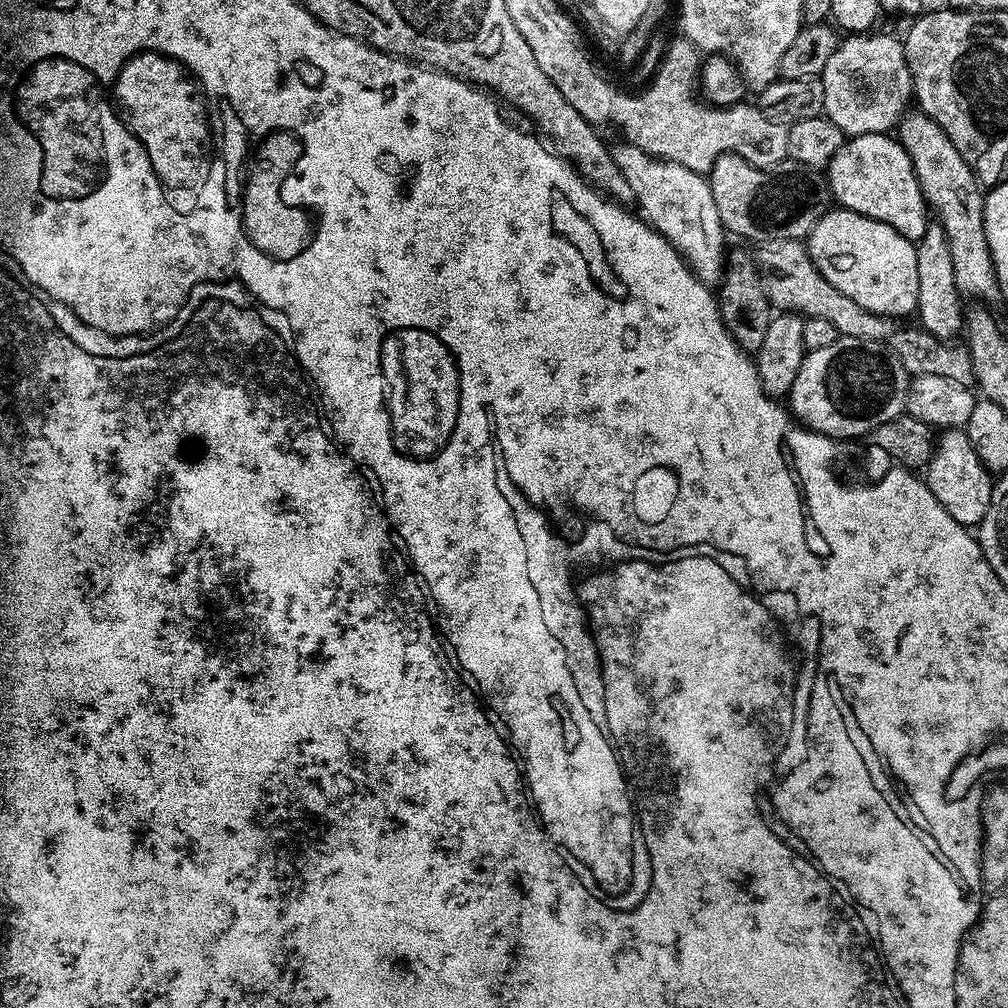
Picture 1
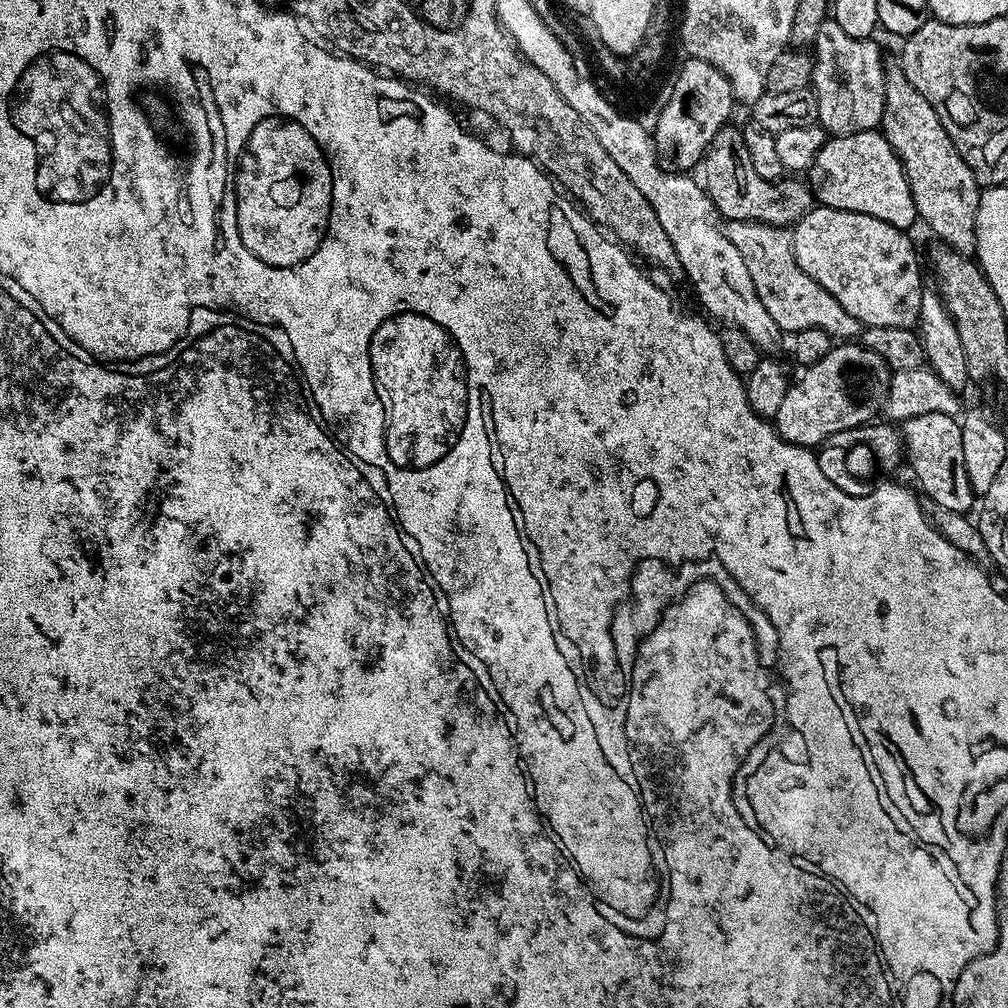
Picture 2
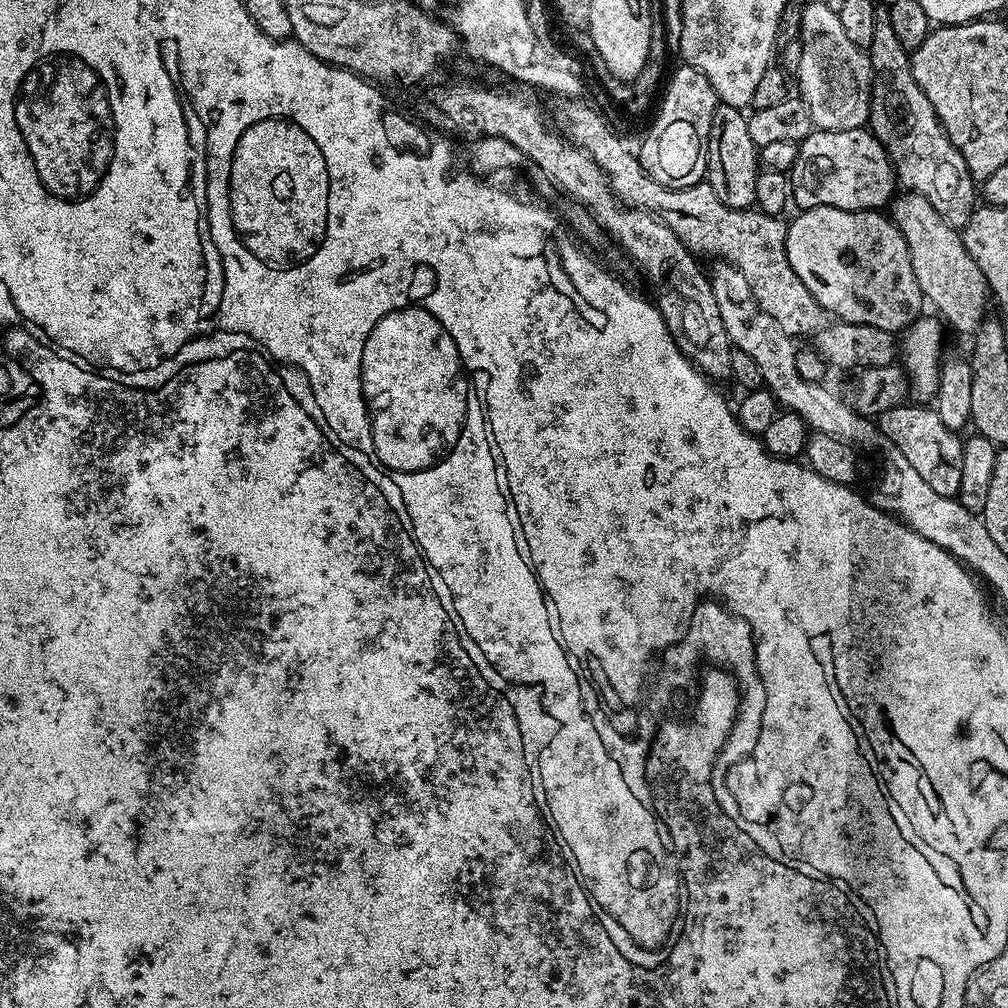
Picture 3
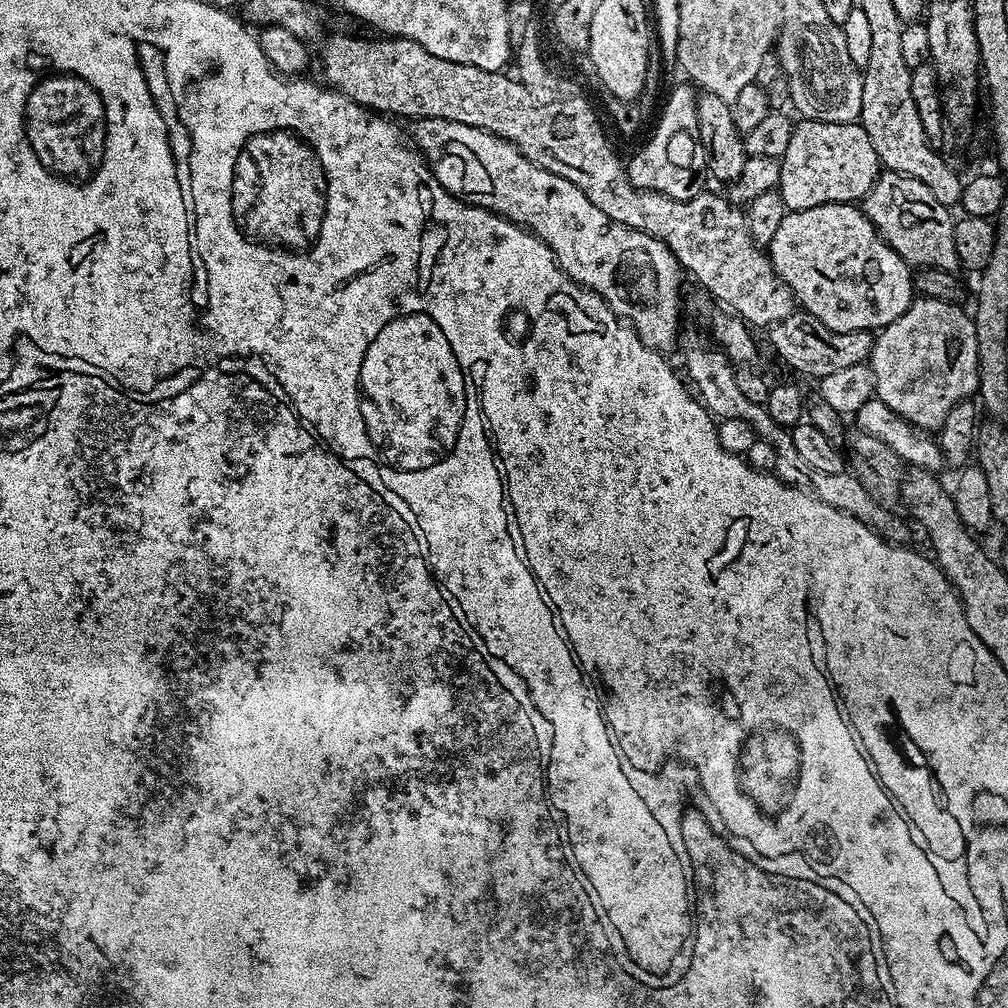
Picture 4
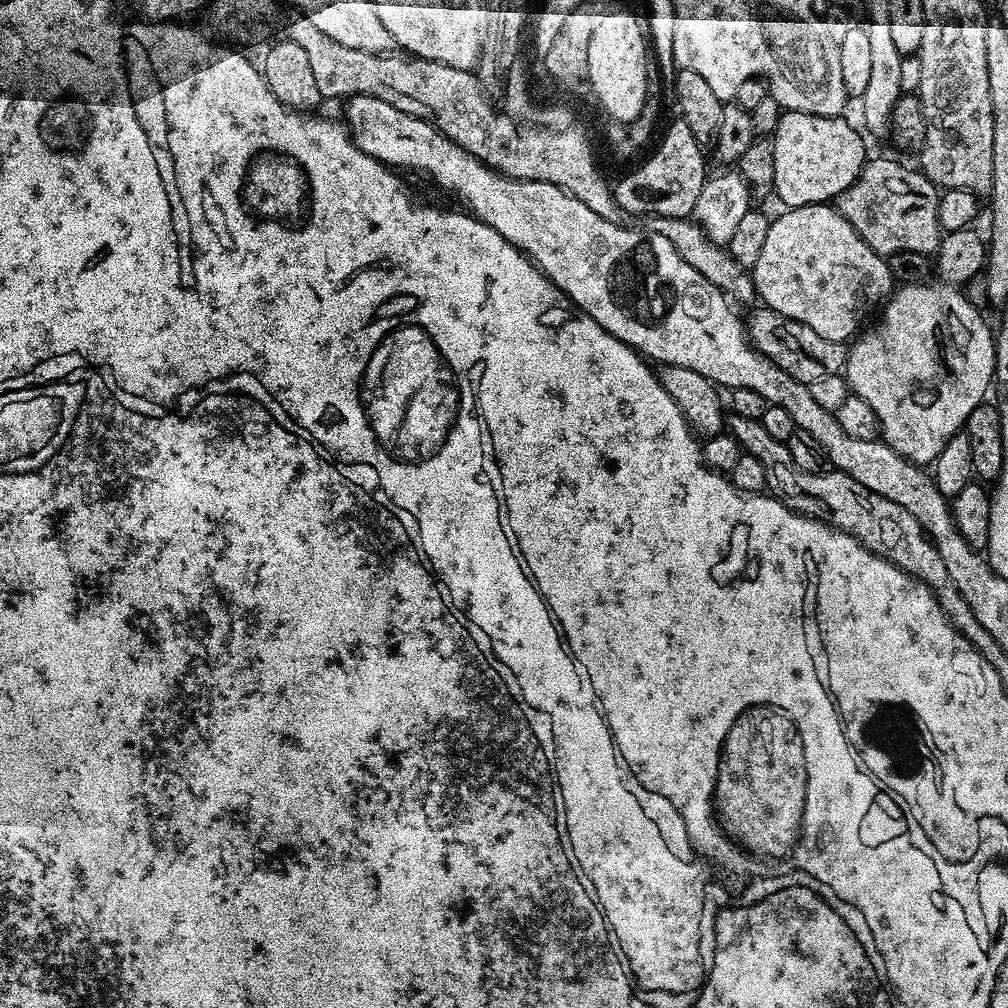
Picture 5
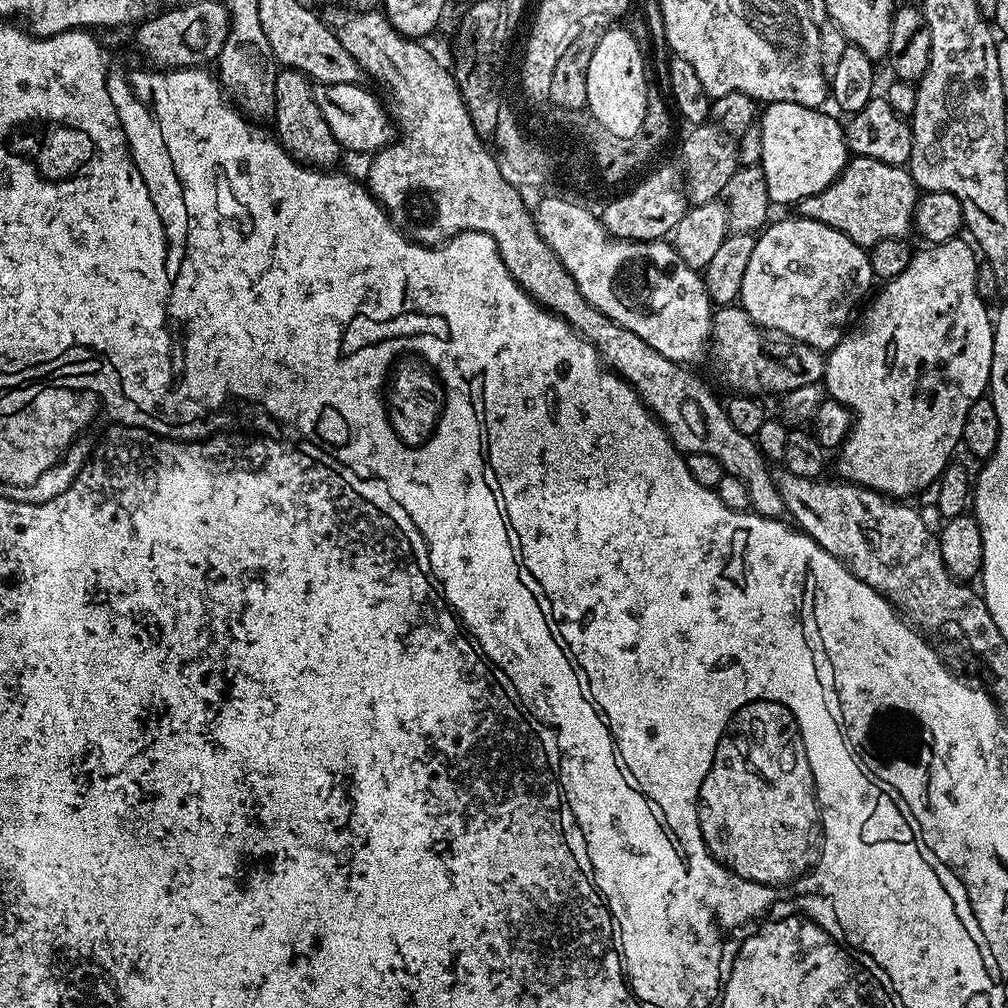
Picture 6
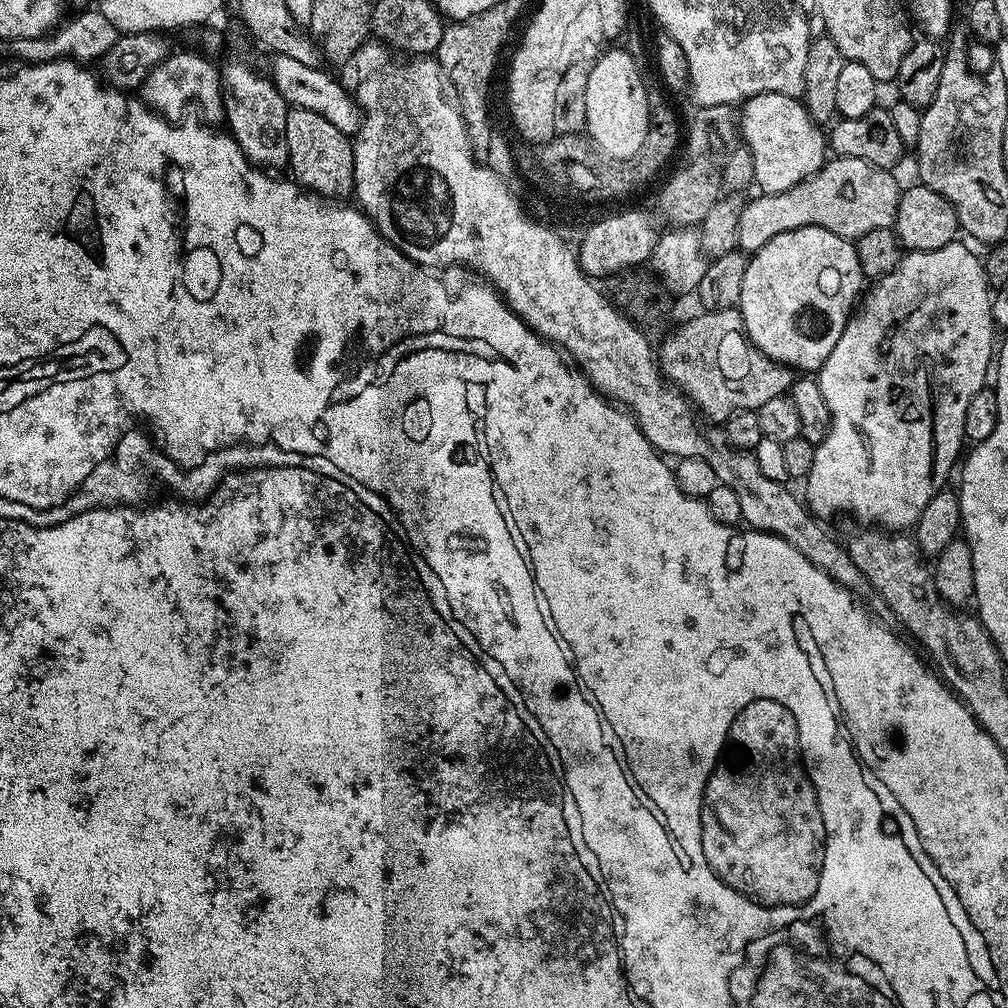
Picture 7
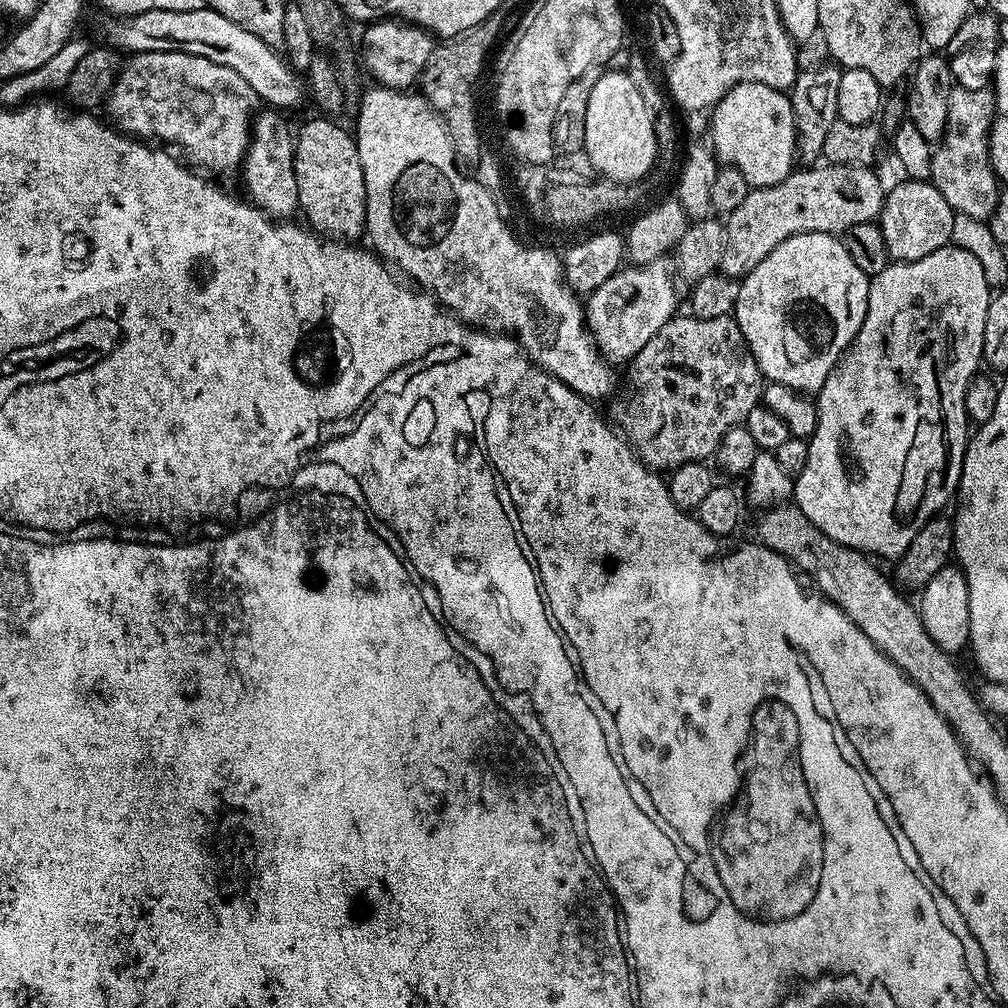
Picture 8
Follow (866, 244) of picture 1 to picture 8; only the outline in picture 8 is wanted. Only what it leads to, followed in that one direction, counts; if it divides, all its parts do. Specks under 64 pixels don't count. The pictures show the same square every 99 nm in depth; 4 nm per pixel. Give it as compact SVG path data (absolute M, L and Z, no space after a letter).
M817 232L798 234L774 246L774 250L770 250L770 254L766 254L766 258L740 280L734 309L736 325L742 330L744 341L758 362L765 381L790 386L796 392L819 393L866 318L869 279L858 270L854 258L846 254L843 239L836 236Z

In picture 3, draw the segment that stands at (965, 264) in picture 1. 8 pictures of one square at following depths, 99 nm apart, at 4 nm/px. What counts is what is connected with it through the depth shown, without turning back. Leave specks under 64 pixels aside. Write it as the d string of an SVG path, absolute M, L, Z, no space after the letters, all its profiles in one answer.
M877 7L872 45L867 48L872 64L872 97L867 127L886 150L901 189L917 192L946 218L951 228L962 230L978 204L978 184L972 179L966 158L950 142L930 98L914 82L909 49L898 42L888 21L888 8Z

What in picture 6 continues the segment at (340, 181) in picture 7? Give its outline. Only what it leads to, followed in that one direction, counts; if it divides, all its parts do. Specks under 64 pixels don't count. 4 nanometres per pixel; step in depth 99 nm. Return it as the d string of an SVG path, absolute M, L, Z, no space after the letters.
M284 68L277 71L277 80L274 82L274 98L276 105L273 110L274 123L276 122L275 139L281 146L302 164L309 166L332 166L342 155L340 143L334 138L326 118L322 118L322 110L318 102L312 97L313 85L307 76L297 72L294 68Z

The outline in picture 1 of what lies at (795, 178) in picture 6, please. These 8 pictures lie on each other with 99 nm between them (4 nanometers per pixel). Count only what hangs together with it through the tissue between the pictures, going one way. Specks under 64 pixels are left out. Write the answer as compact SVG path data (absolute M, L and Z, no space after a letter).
M883 132L845 139L838 154L830 158L826 179L831 199L839 207L886 222L907 240L915 242L922 238L930 222L930 212L918 186L914 166L899 139Z

